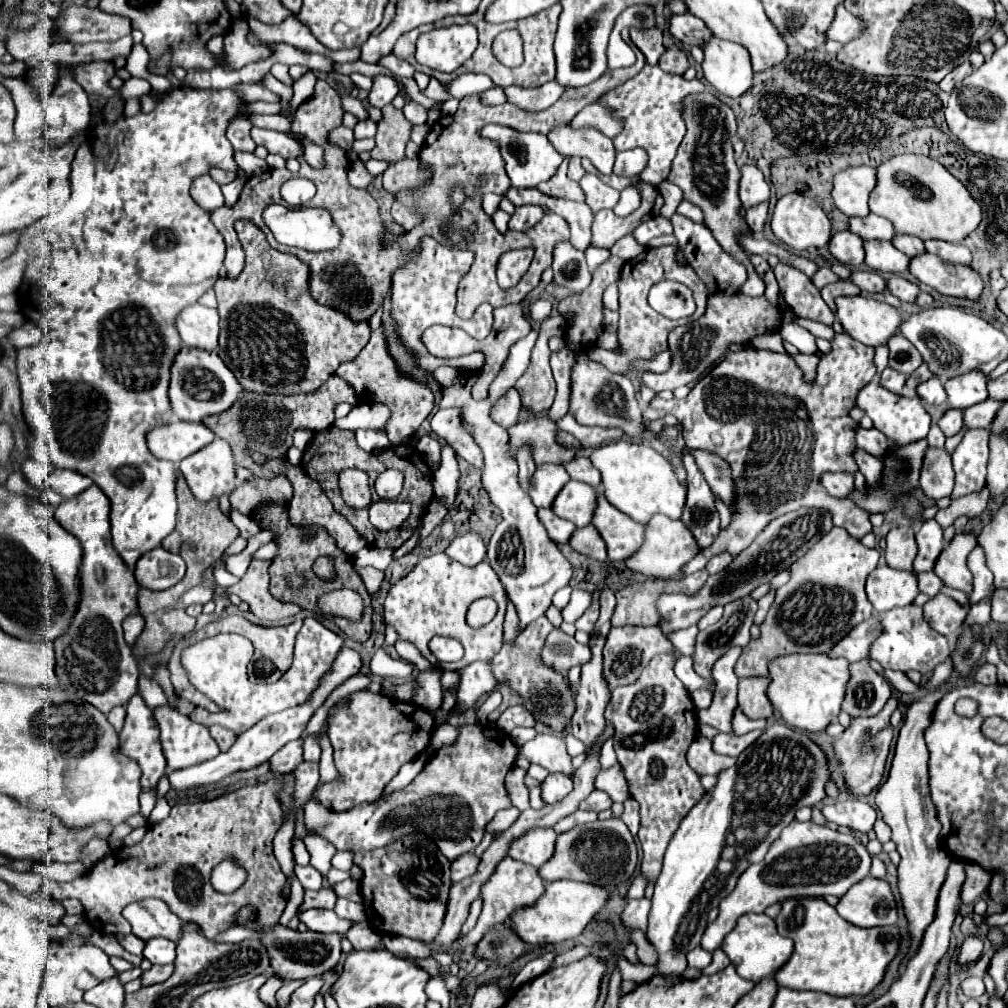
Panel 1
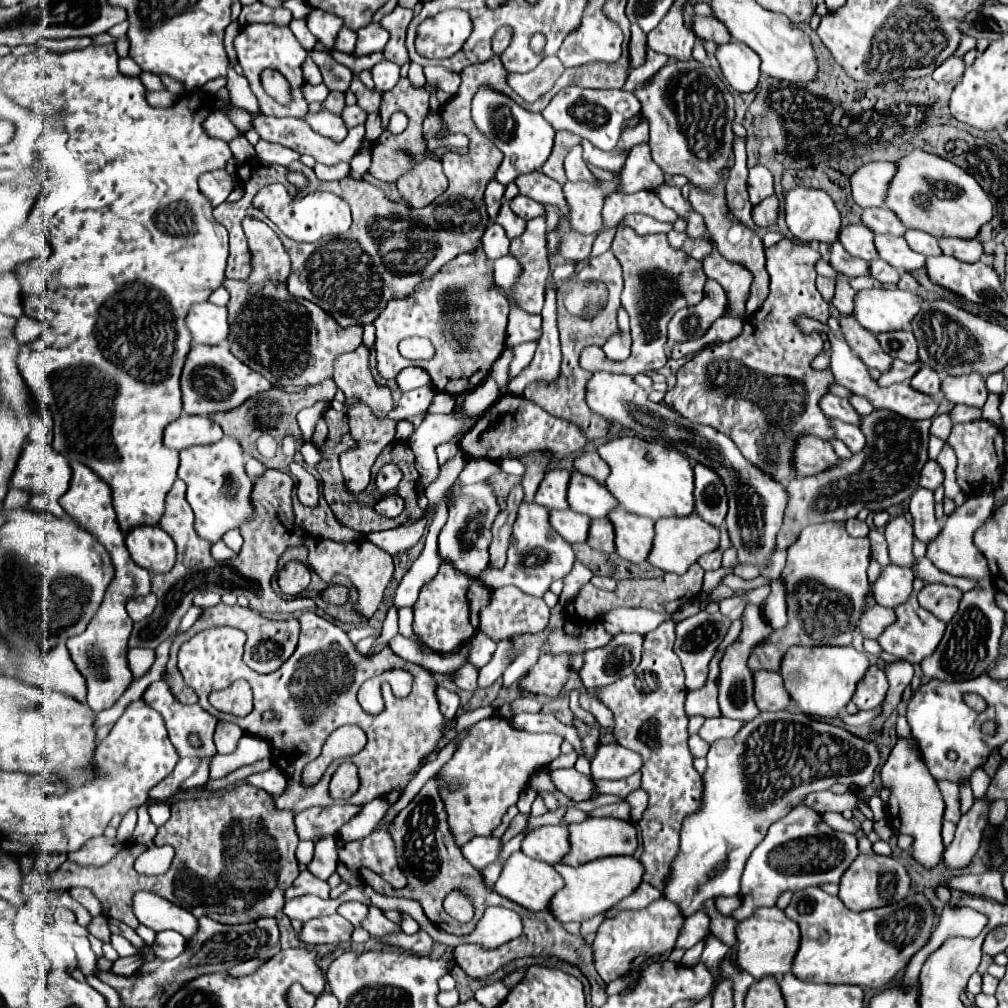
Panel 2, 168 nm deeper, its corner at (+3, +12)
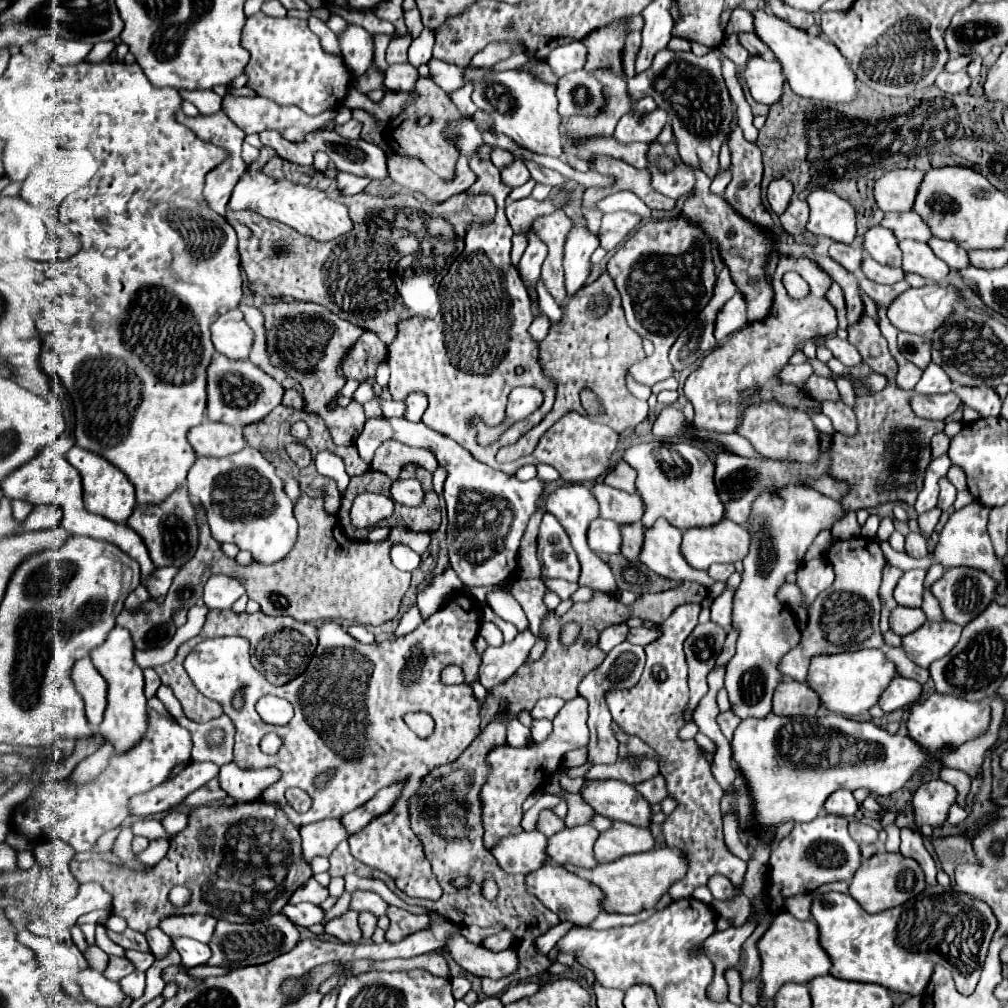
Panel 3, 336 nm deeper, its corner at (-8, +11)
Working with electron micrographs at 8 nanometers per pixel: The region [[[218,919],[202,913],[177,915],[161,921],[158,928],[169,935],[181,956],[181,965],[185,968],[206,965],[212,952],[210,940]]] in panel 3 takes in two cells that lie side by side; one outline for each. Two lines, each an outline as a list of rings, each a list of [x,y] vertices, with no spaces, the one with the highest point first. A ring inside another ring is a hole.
[[[202,913],[177,915],[167,917],[161,921],[158,928],[174,940],[179,937],[196,939],[201,943],[209,944],[216,928],[218,919],[212,915]]]
[[[179,937],[172,940],[170,944],[179,952],[181,965],[185,968],[206,965],[212,956],[209,944],[201,943],[196,939]]]

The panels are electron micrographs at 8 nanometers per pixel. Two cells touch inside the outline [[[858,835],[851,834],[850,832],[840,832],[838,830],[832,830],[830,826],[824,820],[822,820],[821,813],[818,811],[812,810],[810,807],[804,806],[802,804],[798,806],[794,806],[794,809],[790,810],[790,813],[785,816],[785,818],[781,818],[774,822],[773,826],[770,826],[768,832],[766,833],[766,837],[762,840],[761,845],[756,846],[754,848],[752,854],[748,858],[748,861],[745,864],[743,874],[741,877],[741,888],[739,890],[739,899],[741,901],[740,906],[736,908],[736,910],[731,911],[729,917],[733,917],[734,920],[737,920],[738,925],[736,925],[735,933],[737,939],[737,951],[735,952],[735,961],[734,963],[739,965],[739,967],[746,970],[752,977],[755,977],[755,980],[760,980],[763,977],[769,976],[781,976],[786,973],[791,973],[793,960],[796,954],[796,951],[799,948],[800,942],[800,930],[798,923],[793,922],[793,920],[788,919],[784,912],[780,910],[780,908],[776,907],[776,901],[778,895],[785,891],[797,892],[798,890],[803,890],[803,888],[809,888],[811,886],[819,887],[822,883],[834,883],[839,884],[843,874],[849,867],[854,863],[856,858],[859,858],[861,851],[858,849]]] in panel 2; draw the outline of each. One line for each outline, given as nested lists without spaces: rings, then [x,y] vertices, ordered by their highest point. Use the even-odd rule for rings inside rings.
[[[802,804],[794,806],[790,813],[774,822],[770,826],[766,837],[761,845],[754,848],[752,854],[745,864],[741,877],[741,888],[739,890],[740,906],[731,911],[729,917],[733,917],[737,922],[749,918],[754,910],[759,907],[772,907],[776,905],[778,895],[785,891],[797,892],[803,888],[811,886],[819,887],[822,883],[839,884],[843,874],[859,858],[861,851],[858,849],[858,835],[850,832],[840,832],[832,830],[824,820],[821,813],[812,810],[810,807]]]
[[[772,906],[755,909],[749,918],[742,919],[736,925],[735,933],[737,951],[734,963],[755,977],[755,980],[791,973],[801,934],[798,923],[788,919],[780,908]]]

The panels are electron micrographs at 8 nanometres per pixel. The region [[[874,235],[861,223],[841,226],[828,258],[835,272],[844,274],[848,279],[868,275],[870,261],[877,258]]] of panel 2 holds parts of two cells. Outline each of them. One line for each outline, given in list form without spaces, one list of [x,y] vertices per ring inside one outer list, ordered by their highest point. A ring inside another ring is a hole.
[[[851,224],[840,227],[837,241],[840,241],[848,254],[867,261],[877,258],[874,247],[874,233],[864,224]]]
[[[834,241],[829,251],[829,261],[835,272],[842,273],[848,279],[862,277],[870,272],[870,261],[855,258],[846,252],[840,241]]]

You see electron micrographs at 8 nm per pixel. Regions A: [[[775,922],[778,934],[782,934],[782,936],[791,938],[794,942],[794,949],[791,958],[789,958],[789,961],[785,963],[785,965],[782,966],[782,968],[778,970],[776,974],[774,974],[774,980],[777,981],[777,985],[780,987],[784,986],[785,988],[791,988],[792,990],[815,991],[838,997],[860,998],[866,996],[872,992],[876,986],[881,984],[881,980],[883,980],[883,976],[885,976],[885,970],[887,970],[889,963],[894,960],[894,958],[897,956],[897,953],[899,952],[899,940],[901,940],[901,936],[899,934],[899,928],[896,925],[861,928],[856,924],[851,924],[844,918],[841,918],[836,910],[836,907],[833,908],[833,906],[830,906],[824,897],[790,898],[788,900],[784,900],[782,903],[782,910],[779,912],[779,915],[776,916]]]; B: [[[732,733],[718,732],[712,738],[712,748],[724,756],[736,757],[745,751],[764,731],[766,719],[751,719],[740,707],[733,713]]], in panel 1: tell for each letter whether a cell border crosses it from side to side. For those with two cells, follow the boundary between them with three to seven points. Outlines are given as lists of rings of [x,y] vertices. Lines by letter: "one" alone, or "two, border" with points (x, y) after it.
A: one
B: two, border (762, 730), (752, 729), (741, 734), (732, 733)

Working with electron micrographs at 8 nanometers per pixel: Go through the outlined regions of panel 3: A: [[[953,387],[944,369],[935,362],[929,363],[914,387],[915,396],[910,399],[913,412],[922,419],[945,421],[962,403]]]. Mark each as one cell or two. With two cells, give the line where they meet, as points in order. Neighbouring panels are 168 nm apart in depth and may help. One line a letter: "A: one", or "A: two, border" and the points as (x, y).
A: two, border (952, 390), (934, 394), (916, 393)

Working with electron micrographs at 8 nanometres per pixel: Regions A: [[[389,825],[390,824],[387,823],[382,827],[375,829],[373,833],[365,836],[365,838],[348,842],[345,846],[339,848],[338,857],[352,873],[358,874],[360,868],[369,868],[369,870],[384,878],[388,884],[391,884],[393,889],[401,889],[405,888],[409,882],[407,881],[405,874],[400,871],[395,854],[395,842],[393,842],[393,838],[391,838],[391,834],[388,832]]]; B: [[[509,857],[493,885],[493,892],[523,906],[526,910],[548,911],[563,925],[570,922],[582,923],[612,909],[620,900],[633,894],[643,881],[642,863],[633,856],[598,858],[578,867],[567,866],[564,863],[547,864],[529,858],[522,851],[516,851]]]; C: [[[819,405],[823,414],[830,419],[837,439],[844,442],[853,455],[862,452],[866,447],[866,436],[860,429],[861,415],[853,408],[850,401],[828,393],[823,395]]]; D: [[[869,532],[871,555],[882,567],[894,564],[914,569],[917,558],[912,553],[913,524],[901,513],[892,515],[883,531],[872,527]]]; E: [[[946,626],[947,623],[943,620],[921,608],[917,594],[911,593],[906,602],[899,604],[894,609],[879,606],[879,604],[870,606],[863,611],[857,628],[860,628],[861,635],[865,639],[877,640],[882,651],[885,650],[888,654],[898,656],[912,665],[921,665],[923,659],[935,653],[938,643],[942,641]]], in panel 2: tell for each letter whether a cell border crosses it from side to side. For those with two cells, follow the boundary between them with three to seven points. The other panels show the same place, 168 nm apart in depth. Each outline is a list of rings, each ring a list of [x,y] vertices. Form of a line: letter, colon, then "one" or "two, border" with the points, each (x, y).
A: one
B: two, border (553, 865), (563, 881), (563, 885), (547, 903), (547, 910)
C: two, border (830, 419), (836, 418), (856, 424), (859, 427)
D: two, border (883, 530), (886, 547), (891, 563)
E: two, border (894, 609), (895, 620), (879, 634), (877, 639)

